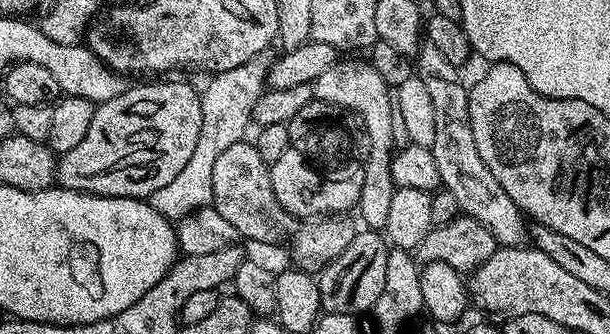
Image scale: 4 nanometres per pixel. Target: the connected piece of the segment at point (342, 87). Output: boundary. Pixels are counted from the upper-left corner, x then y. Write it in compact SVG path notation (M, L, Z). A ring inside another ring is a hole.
M336 59L313 83L313 93L316 98L344 110L352 109L363 120L367 128L367 161L362 162L363 182L357 213L363 216L363 225L367 227L382 227L389 215L389 202L393 200L396 186L391 178L389 168L396 143L393 139L392 126L397 120L396 102L393 100L393 89L373 71L370 60L343 61Z

